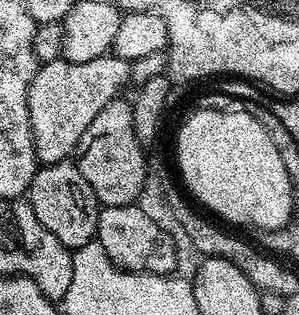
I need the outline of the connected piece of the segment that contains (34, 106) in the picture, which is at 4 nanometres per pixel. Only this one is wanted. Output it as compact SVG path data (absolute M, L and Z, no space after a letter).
M112 53L91 59L88 63L71 63L60 57L52 62L40 64L37 73L32 77L31 87L28 88L28 118L31 119L33 146L35 155L41 165L50 165L60 161L68 161L77 152L79 138L88 125L99 115L99 111L107 103L116 100L121 87L132 78L132 64Z

